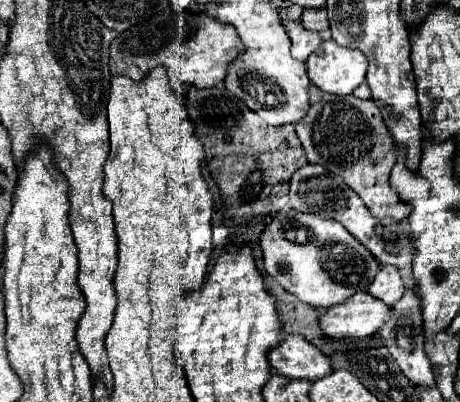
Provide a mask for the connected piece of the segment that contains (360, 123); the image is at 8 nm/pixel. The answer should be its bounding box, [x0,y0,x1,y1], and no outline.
[296,85,410,221]

